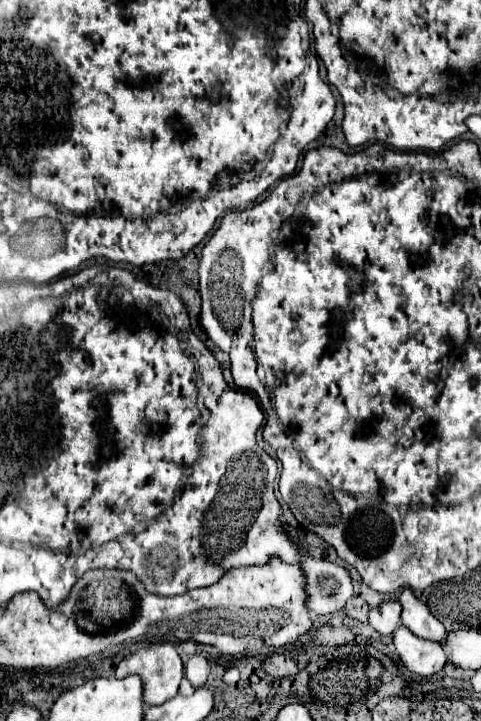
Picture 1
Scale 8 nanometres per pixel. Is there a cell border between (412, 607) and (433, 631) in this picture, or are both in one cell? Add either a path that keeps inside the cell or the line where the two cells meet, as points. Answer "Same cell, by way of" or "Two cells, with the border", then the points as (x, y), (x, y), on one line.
Same cell, by way of (429, 634)

